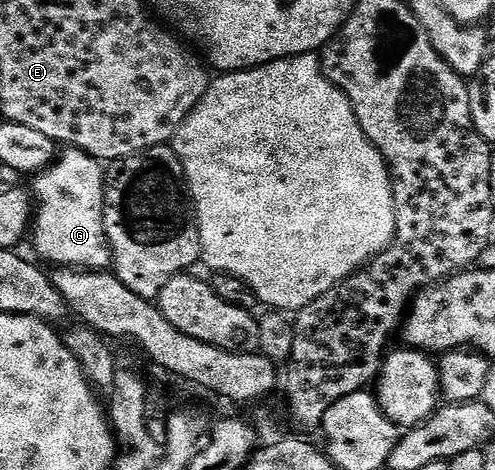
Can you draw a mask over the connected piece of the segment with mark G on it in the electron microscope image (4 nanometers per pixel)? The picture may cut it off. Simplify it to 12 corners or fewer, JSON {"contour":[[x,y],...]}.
{"contour":[[71,146],[35,173],[30,241],[104,270],[106,168]]}

